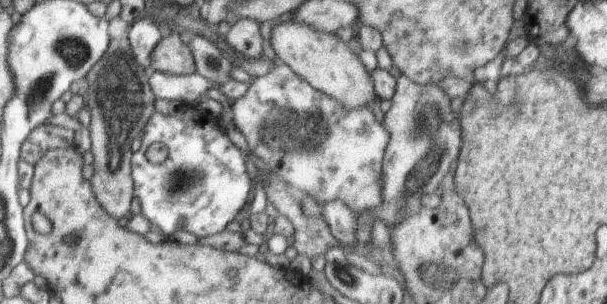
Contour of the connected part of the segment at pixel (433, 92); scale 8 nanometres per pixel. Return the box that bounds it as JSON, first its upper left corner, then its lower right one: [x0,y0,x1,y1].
[357,75,462,262]

